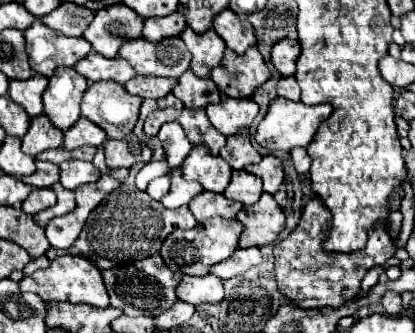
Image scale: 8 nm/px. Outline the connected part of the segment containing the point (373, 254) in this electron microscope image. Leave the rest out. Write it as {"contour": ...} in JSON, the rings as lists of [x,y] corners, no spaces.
{"contour":[[[311,199],[303,209],[301,221],[297,229],[281,243],[275,245],[275,277],[279,291],[289,297],[301,309],[317,309],[317,307],[341,307],[343,303],[355,299],[361,291],[361,279],[371,267],[385,265],[387,259],[395,255],[395,245],[385,229],[385,225],[377,225],[369,231],[369,241],[363,251],[355,253],[323,253],[325,261],[315,261],[315,241],[323,243],[329,229],[329,211],[319,203],[319,199]]]}

